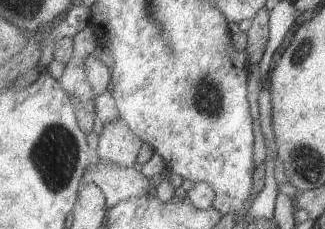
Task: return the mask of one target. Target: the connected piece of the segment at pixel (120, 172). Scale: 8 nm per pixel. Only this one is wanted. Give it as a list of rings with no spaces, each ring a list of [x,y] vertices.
[[[95,163],[90,166],[82,179],[82,186],[95,183],[101,186],[107,195],[107,205],[112,208],[120,201],[143,197],[153,191],[157,178],[143,175],[133,167],[121,167],[117,163]]]

